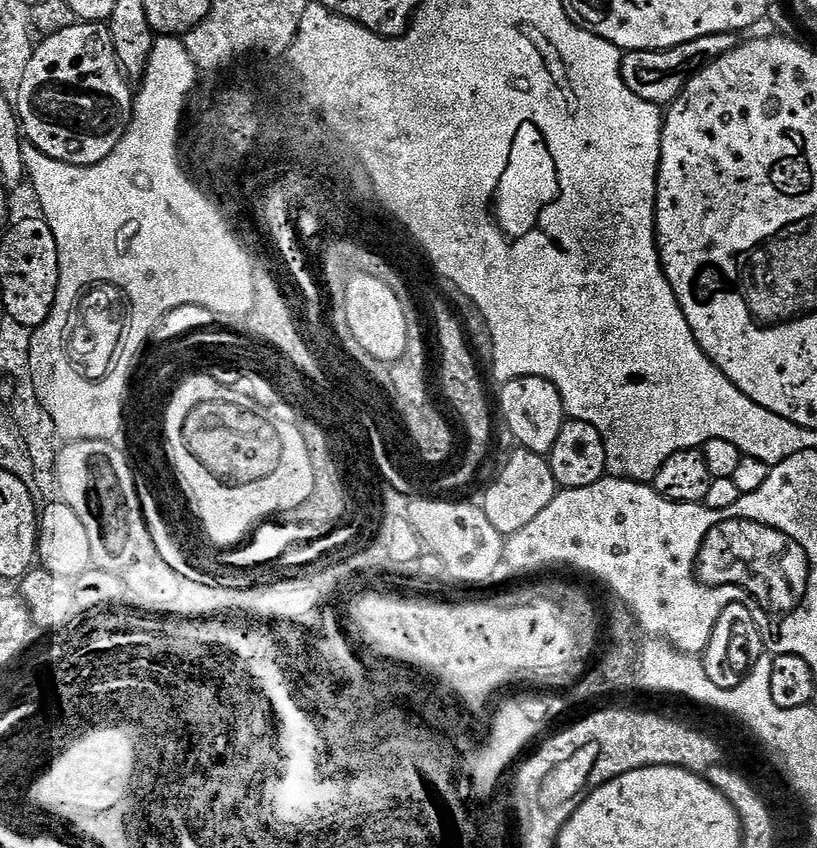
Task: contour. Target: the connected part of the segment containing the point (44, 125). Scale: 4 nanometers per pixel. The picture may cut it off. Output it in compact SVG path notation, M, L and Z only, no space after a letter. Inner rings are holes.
M77 22L74 26L70 26L61 32L53 32L43 37L45 40L40 40L35 45L35 52L30 58L30 64L25 70L25 78L22 82L18 97L18 114L22 119L22 132L35 151L46 154L50 158L54 158L58 162L66 162L74 166L90 166L102 162L116 147L118 142L122 142L122 138L128 133L128 127L132 121L134 111L134 88L131 88L129 77L126 75L123 68L118 62L118 54L114 50L114 42L112 41L112 30L107 23L104 22Z

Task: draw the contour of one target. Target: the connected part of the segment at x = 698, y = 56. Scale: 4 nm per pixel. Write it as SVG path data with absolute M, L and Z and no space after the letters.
M723 32L710 34L706 38L698 38L694 42L686 42L682 46L674 46L666 50L642 50L641 52L625 52L622 56L620 69L622 78L638 98L651 104L667 106L677 100L682 90L700 69L710 66L718 58L730 54L741 44L742 40L737 33Z

